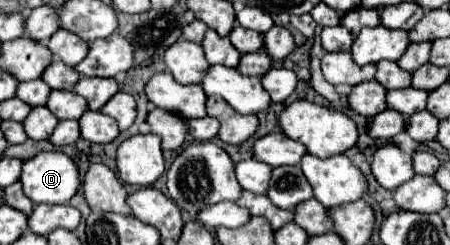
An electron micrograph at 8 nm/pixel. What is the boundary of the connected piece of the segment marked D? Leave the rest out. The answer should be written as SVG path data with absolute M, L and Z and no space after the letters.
M61 151L37 153L33 159L25 161L19 181L23 183L25 195L37 205L65 205L81 187L75 161Z

